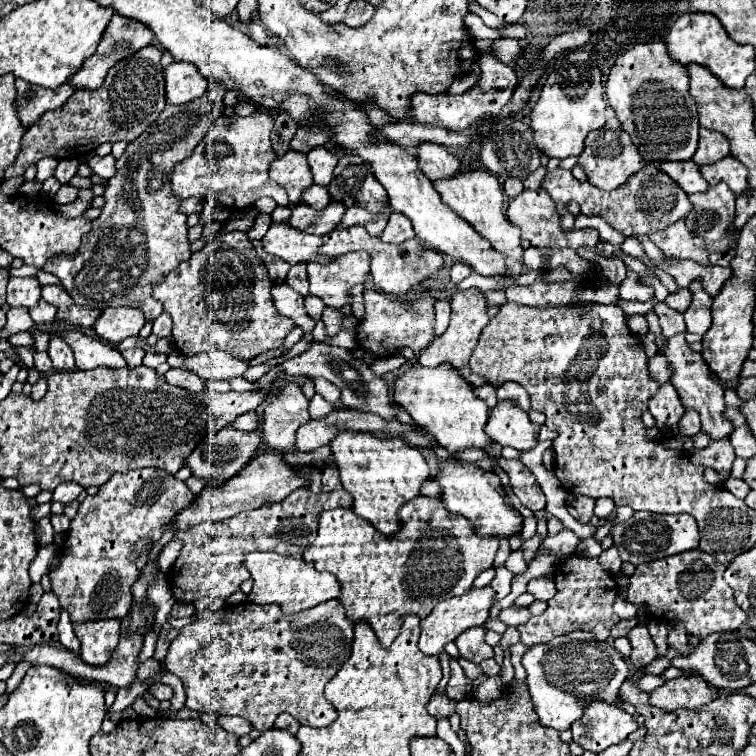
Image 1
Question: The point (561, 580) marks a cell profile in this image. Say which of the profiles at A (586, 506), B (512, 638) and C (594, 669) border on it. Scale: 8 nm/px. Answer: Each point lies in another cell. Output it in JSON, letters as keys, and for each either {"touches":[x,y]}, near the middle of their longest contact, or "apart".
{"A":"apart","B":{"touches":[519,634]},"C":{"touches":[569,633]}}

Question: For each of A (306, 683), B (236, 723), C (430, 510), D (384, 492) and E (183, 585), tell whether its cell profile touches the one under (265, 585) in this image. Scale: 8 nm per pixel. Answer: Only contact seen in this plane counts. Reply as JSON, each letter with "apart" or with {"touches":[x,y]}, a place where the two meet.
{"A":{"touches":[271,603]},"B":"apart","C":{"touches":[324,571]},"D":"apart","E":{"touches":[264,551]}}

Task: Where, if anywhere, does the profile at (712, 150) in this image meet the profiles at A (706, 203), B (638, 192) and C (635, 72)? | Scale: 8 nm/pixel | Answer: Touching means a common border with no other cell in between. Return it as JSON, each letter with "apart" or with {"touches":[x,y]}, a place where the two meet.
{"A":"apart","B":"apart","C":{"touches":[697,142]}}

